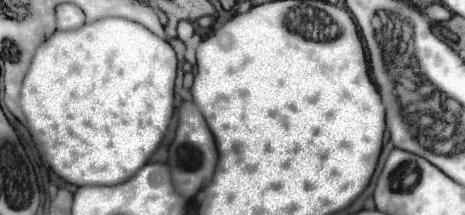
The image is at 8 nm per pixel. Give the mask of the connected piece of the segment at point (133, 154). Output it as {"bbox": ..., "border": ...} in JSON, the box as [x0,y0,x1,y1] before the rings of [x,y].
{"bbox":[19,19,177,185],"border":[[[99,19],[73,31],[55,31],[33,53],[23,77],[19,107],[43,163],[71,185],[117,185],[133,177],[161,145],[173,117],[177,55],[173,47],[129,19]]]}

